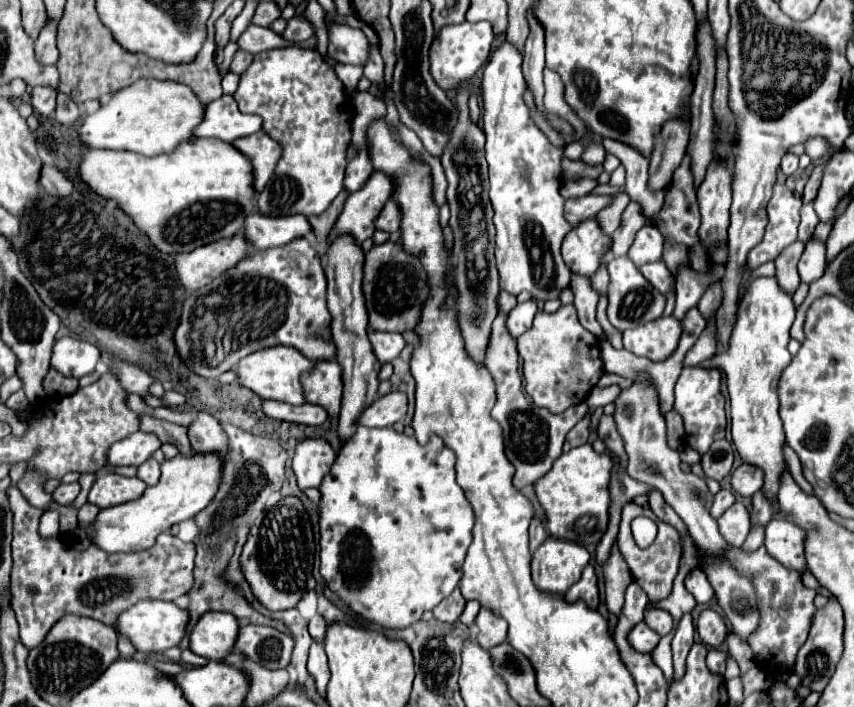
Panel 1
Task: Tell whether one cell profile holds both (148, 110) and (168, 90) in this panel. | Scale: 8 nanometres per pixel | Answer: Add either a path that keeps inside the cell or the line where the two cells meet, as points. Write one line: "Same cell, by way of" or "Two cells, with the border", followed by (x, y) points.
Same cell, by way of (154, 96)

